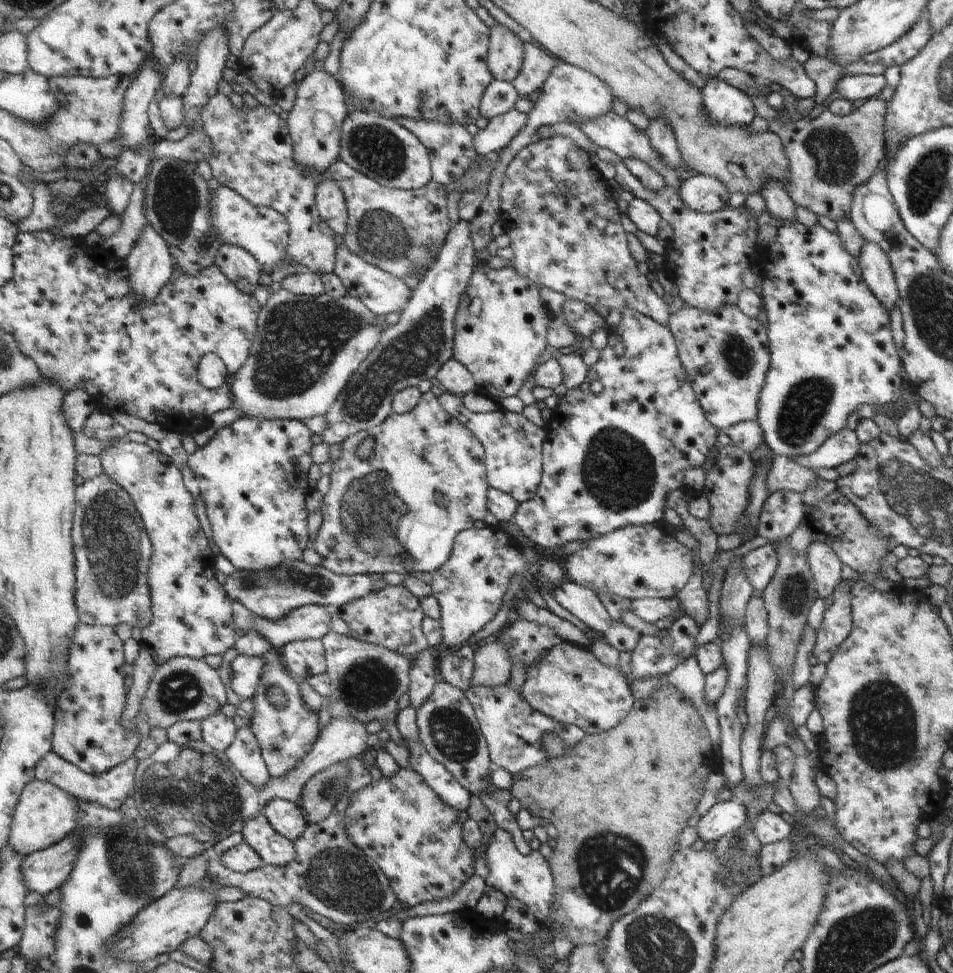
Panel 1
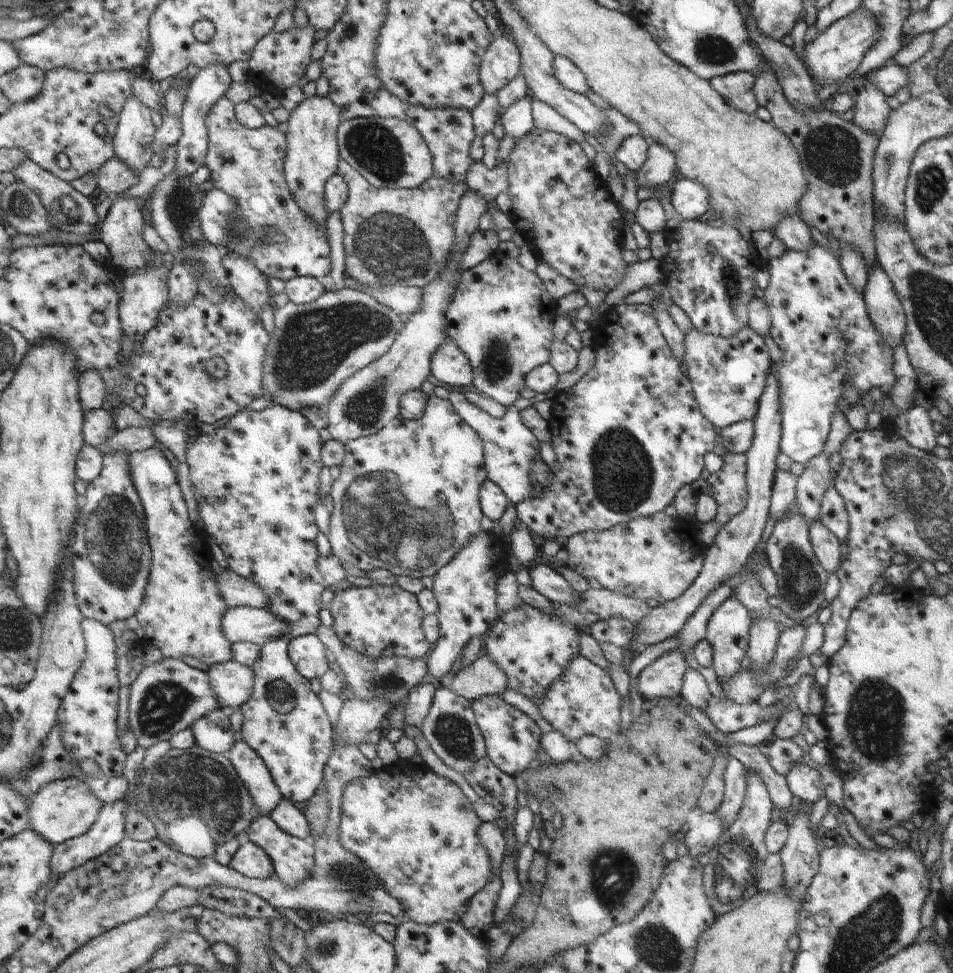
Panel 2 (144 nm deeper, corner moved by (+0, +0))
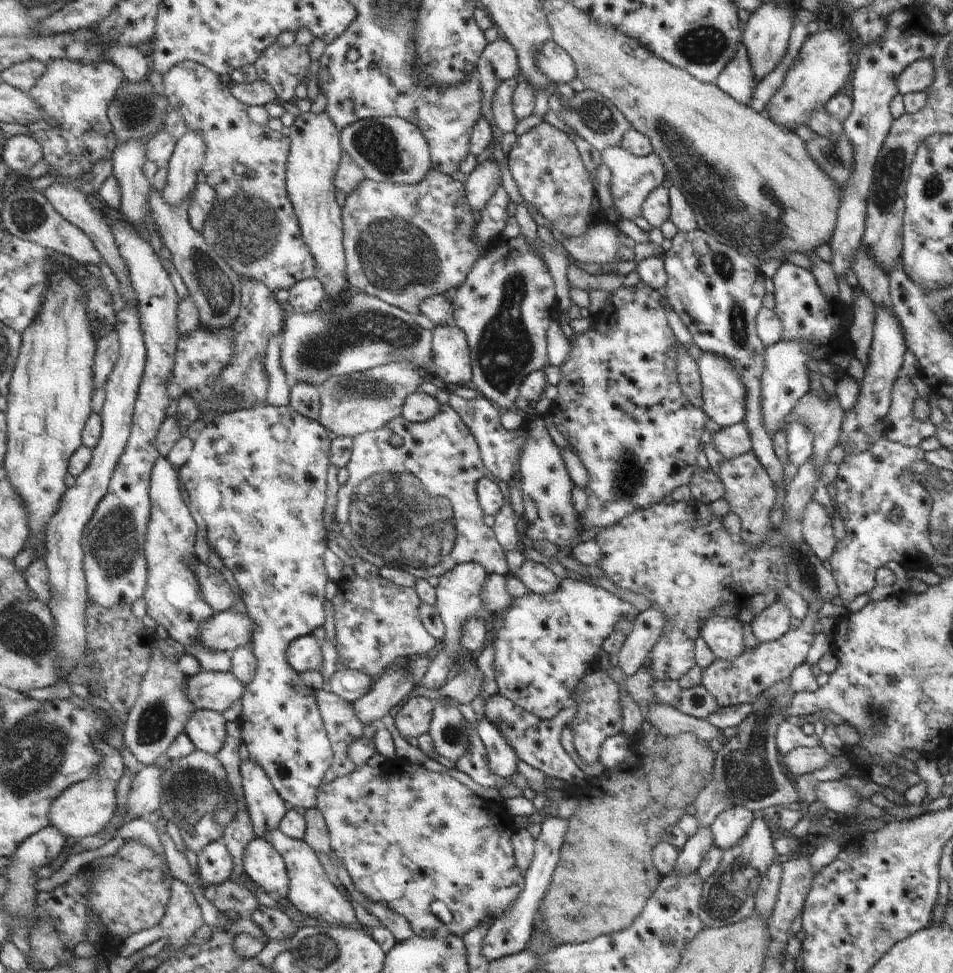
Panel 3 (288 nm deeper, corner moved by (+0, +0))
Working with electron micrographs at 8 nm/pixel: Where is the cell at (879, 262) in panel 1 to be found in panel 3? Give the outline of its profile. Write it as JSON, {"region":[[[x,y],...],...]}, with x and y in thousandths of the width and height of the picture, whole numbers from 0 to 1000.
{"region":[[[916,314],[916,325],[914,325],[914,354],[912,354],[912,370],[910,370],[910,380],[908,388],[901,397],[901,409],[895,417],[895,423],[889,423],[882,434],[882,444],[880,444],[880,454],[887,465],[906,465],[912,460],[920,448],[927,448],[927,430],[933,423],[933,403],[937,391],[941,391],[941,382],[948,374],[948,366],[952,362],[950,356],[950,345],[943,333],[943,327],[939,325],[935,314]]]}

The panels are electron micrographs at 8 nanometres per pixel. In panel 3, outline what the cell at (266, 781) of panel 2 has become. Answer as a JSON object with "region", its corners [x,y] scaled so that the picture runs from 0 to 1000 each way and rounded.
{"region":[[[263,777],[253,781],[251,793],[255,800],[257,828],[261,832],[268,857],[274,861],[280,853],[293,851],[295,843],[299,843],[299,837],[303,835],[303,826],[299,826],[282,802],[282,795]]]}

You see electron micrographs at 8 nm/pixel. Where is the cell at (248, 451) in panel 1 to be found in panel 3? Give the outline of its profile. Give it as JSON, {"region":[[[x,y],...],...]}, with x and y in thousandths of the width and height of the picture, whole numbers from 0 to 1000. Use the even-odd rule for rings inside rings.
{"region":[[[265,417],[265,419],[253,419],[244,425],[236,425],[236,428],[228,428],[228,432],[224,432],[221,436],[217,436],[215,442],[211,442],[209,450],[205,450],[205,458],[198,467],[198,473],[194,479],[188,481],[190,485],[190,497],[196,502],[198,510],[200,510],[200,516],[209,522],[209,528],[215,536],[215,543],[217,543],[217,553],[219,553],[219,559],[224,561],[224,565],[228,567],[228,571],[232,571],[234,580],[247,590],[247,596],[251,600],[251,604],[255,606],[255,619],[259,623],[259,629],[261,633],[265,633],[265,637],[270,639],[270,650],[265,654],[265,662],[263,662],[263,668],[268,670],[270,678],[272,678],[272,684],[270,684],[270,693],[265,697],[265,701],[259,703],[259,709],[257,709],[257,715],[253,719],[253,736],[251,736],[251,742],[253,742],[253,748],[255,748],[255,763],[261,771],[261,777],[274,785],[274,789],[282,795],[282,802],[286,804],[289,812],[295,816],[295,820],[299,822],[299,826],[307,828],[310,832],[316,832],[316,835],[322,835],[322,832],[328,832],[333,830],[333,822],[337,818],[337,804],[339,800],[343,798],[343,793],[349,789],[349,781],[352,779],[352,773],[349,773],[349,763],[345,758],[345,750],[341,748],[341,734],[337,734],[337,726],[333,721],[333,709],[328,709],[326,705],[320,703],[320,699],[316,697],[316,693],[305,684],[303,680],[303,666],[310,658],[314,656],[320,656],[320,654],[328,654],[333,650],[333,645],[337,645],[341,641],[341,625],[339,625],[339,619],[343,617],[341,615],[341,602],[343,598],[347,598],[347,594],[343,592],[343,584],[339,582],[339,569],[343,565],[343,543],[341,543],[341,514],[343,514],[343,485],[345,485],[345,479],[347,479],[347,458],[349,454],[345,452],[345,442],[341,438],[337,438],[335,434],[328,434],[320,428],[316,428],[310,419],[305,417],[293,417],[293,419],[286,419],[286,417]],[[286,438],[297,438],[301,442],[301,448],[299,452],[291,452],[286,446],[284,446],[284,440]]]}

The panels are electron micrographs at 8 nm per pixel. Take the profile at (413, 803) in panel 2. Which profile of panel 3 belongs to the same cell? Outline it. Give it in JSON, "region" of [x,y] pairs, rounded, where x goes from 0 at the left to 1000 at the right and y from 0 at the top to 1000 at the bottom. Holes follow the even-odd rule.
{"region":[[[417,781],[404,783],[398,789],[381,787],[379,791],[370,793],[370,798],[366,798],[366,800],[362,798],[362,800],[356,800],[347,806],[339,806],[337,808],[337,818],[333,822],[333,830],[339,835],[339,839],[345,847],[349,876],[356,880],[362,894],[366,896],[375,919],[391,921],[396,927],[412,931],[419,939],[423,939],[427,943],[433,958],[438,958],[442,962],[465,964],[465,962],[471,962],[471,960],[480,960],[480,962],[488,964],[488,960],[494,954],[498,954],[507,948],[519,948],[522,941],[526,941],[526,937],[530,937],[534,933],[534,929],[538,929],[547,921],[547,915],[551,913],[551,900],[542,894],[542,886],[538,882],[538,859],[542,859],[542,851],[538,849],[538,839],[528,837],[528,830],[526,830],[526,837],[524,837],[524,832],[517,832],[517,824],[509,824],[507,820],[498,818],[490,808],[486,808],[484,804],[473,800],[471,795],[459,795],[454,791],[448,791],[448,789],[435,787],[435,785],[431,785],[431,793],[427,793],[427,789],[421,787]],[[456,925],[463,925],[471,933],[471,937],[475,939],[475,948],[467,950],[465,946],[461,946],[461,941],[456,941],[452,937],[452,927],[456,927]]]}

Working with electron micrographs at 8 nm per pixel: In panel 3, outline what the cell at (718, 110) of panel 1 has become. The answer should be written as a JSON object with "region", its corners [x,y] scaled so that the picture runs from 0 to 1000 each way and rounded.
{"region":[[[775,41],[769,62],[752,78],[750,88],[761,99],[765,99],[769,105],[773,105],[778,109],[784,109],[788,105],[788,101],[790,101],[792,86],[794,84],[792,84],[792,78],[790,78],[790,72],[788,72],[788,64],[786,64],[784,51],[782,51],[782,47]]]}

